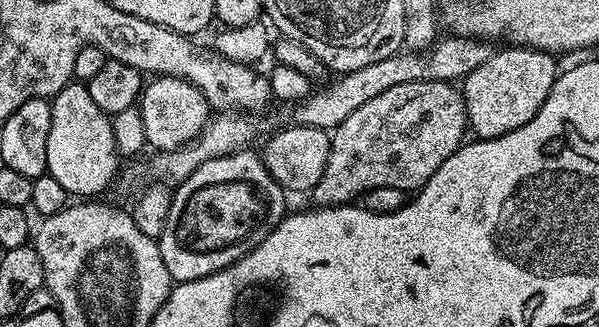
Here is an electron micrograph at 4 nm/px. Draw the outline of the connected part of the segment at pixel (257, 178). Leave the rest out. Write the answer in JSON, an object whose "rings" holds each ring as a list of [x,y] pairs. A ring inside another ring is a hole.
{"rings":[[[253,150],[211,158],[176,185],[171,210],[159,238],[170,281],[198,280],[246,256],[287,215],[287,193],[271,178],[265,161]]]}

